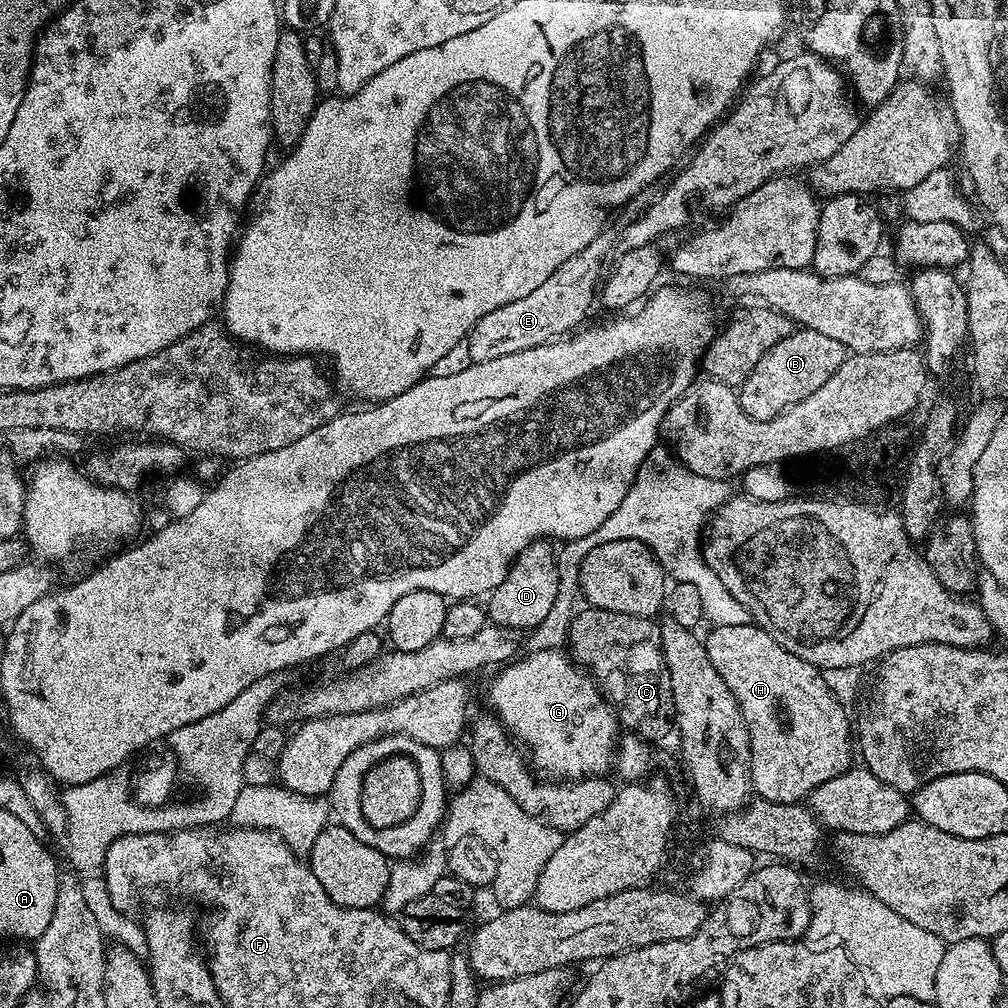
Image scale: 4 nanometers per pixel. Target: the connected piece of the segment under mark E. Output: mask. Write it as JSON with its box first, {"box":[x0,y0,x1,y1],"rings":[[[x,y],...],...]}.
{"box":[466,234,614,364],"rings":[[[607,234],[594,237],[590,246],[574,254],[574,258],[566,258],[566,262],[562,262],[562,266],[558,266],[558,270],[554,270],[554,274],[550,274],[538,290],[526,294],[526,298],[506,302],[506,306],[498,306],[498,310],[490,310],[490,314],[478,318],[466,337],[467,359],[474,364],[490,362],[506,354],[518,354],[534,346],[551,344],[553,340],[567,337],[573,330],[579,329],[592,308],[592,300],[594,304],[597,299],[598,283],[605,271],[612,244],[614,248],[613,237],[611,240]]]}

